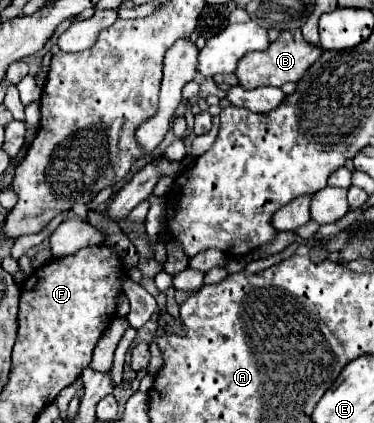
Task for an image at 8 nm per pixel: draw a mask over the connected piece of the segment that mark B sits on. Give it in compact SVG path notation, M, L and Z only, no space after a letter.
M301 30L295 32L281 32L275 42L263 52L249 52L245 58L239 60L237 78L243 88L259 88L259 86L283 86L287 82L297 82L307 68L321 56L321 48L305 42Z

